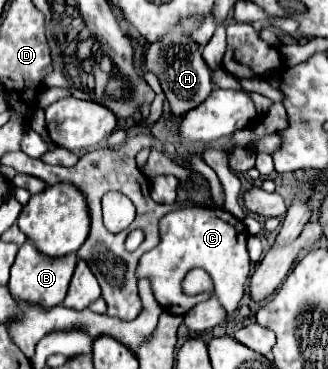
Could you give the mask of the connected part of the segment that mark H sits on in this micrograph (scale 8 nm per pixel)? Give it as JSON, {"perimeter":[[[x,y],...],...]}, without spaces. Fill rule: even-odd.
{"perimeter":[[[184,18],[184,22],[180,22],[160,42],[148,44],[144,56],[144,68],[158,76],[158,82],[166,94],[166,100],[170,104],[170,118],[184,116],[190,108],[204,102],[212,92],[210,68],[202,58],[202,48],[190,40],[190,32],[196,30],[196,26],[200,26],[200,18]]]}

